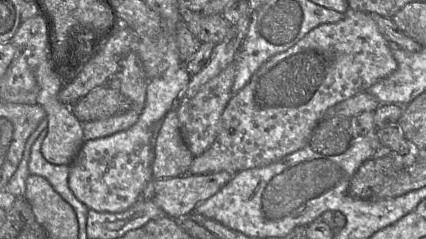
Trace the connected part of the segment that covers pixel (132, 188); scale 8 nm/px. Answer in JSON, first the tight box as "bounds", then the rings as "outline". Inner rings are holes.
{"bounds":[68,64,191,212],"outline":[[[181,64],[173,75],[164,75],[148,81],[144,108],[137,122],[129,129],[114,133],[110,136],[85,140],[69,165],[68,185],[76,198],[87,206],[88,209],[98,212],[122,212],[140,198],[145,186],[153,179],[152,161],[154,158],[154,130],[157,123],[161,123],[164,116],[178,102],[180,95],[188,85],[191,74],[185,64]]]}

